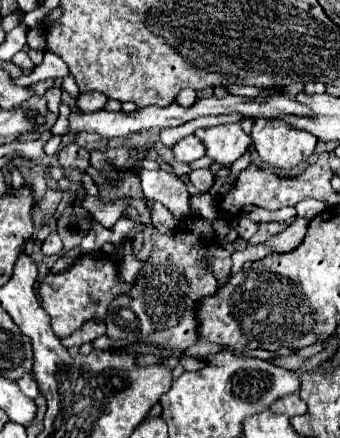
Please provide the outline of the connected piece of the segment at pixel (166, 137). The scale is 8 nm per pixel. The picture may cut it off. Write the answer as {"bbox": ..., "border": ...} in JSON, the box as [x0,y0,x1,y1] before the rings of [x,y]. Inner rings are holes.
{"bbox":[161,113,248,147],"border":[[[232,113],[228,115],[220,116],[206,116],[198,117],[193,121],[187,121],[185,125],[179,125],[179,127],[173,127],[173,129],[161,129],[161,143],[165,147],[173,147],[177,141],[181,141],[183,137],[191,135],[195,129],[199,127],[209,127],[209,125],[221,125],[225,123],[239,123],[242,119],[248,118],[238,113]]]}

